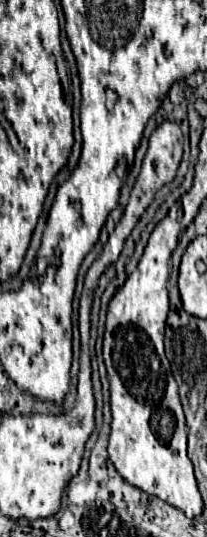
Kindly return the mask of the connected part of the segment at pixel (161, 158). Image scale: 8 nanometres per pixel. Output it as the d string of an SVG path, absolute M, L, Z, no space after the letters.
M163 121L163 123L153 131L153 135L151 135L151 139L149 139L149 149L147 149L147 155L145 155L145 159L143 159L143 167L141 167L139 179L137 179L137 183L135 183L135 187L133 187L133 191L131 191L131 199L129 199L129 203L127 203L127 209L125 209L121 221L117 223L115 231L111 233L111 237L109 237L107 245L105 245L105 253L103 253L101 259L99 259L101 263L111 265L111 263L115 263L115 261L119 259L119 253L121 253L121 249L123 249L125 239L131 235L131 231L133 231L133 227L137 225L137 221L141 219L141 215L145 213L145 209L147 209L147 207L151 205L151 201L155 199L155 193L157 193L163 185L167 185L167 183L171 183L171 181L175 179L177 167L179 167L179 163L181 163L181 155L183 155L183 133L181 133L179 125L177 125L177 123L171 123L171 121Z

